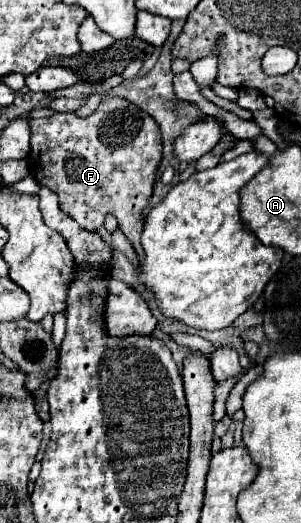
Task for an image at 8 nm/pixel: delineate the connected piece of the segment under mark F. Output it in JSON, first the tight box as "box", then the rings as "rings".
{"box":[30,94,162,262],"rings":[[[106,94],[98,106],[98,110],[86,118],[78,118],[72,112],[58,112],[50,118],[38,118],[30,120],[32,138],[30,138],[30,174],[50,190],[58,194],[60,210],[74,218],[84,230],[96,232],[108,214],[116,216],[120,230],[126,234],[126,238],[132,242],[140,262],[144,260],[144,248],[140,244],[140,234],[144,228],[144,210],[148,208],[148,202],[152,198],[154,182],[156,182],[156,170],[162,158],[162,136],[160,128],[146,112],[142,112],[138,106]]]}

